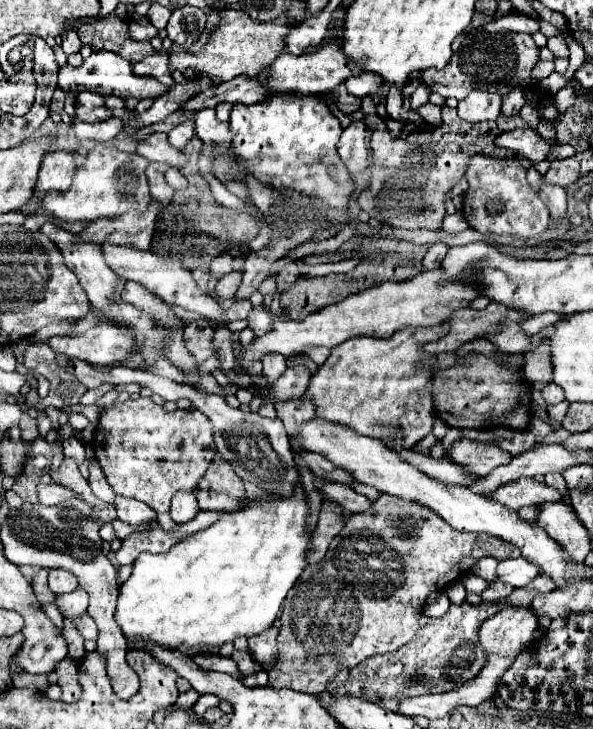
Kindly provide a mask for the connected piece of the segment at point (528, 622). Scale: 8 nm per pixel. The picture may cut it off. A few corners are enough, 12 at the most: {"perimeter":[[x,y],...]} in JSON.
{"perimeter":[[508,607],[482,623],[488,655],[516,657],[532,641],[538,619]]}

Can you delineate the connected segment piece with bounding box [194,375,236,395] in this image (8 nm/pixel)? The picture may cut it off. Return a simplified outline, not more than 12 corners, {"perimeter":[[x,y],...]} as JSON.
{"perimeter":[[202,375],[194,385],[206,393],[226,395],[226,391],[236,391],[236,387],[220,387],[214,375]]}

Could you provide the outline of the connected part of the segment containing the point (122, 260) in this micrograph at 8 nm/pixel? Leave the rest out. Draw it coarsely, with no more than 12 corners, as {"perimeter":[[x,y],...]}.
{"perimeter":[[102,247],[108,267],[168,303],[220,319],[178,255]]}

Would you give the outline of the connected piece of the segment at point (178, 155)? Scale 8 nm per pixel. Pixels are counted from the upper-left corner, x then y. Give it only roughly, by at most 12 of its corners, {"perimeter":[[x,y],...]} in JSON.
{"perimeter":[[164,133],[140,139],[136,153],[176,169],[186,151],[172,147]]}

